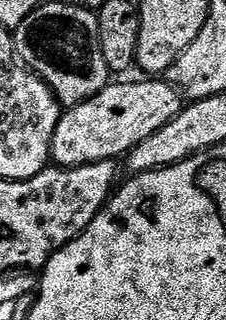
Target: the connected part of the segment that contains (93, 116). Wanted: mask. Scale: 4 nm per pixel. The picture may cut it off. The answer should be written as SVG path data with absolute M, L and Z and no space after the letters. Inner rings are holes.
M130 79L115 80L106 85L104 91L92 95L92 99L79 105L71 105L63 112L60 123L56 123L56 135L52 135L52 147L50 148L50 160L57 168L71 169L72 167L84 167L88 163L97 161L114 161L125 158L140 143L144 143L144 139L156 135L160 127L168 127L168 123L172 123L172 119L176 119L176 115L184 107L182 94L165 79L126 80Z

